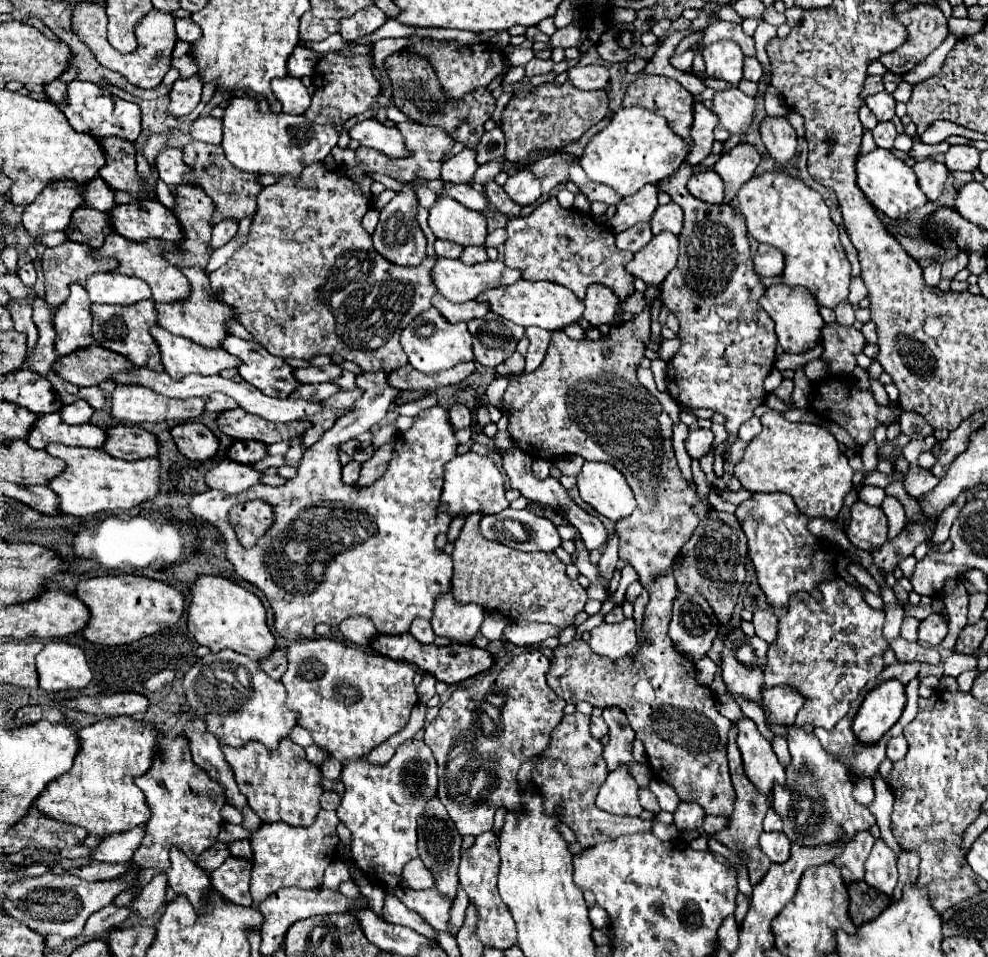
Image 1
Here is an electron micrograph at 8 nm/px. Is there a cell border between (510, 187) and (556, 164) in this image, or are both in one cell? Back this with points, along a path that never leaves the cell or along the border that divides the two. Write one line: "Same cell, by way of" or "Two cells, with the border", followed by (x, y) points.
Two cells, with the border (529, 168), (532, 170), (532, 173), (534, 173), (534, 175), (536, 175), (536, 177), (540, 179), (543, 193)

